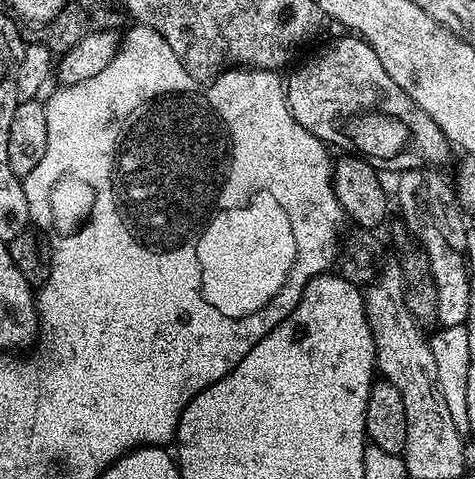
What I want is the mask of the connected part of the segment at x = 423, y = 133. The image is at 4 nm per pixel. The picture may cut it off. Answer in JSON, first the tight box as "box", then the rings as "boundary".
{"box":[286,34,450,164],"boundary":[[[340,34],[333,44],[328,44],[317,56],[312,56],[301,68],[292,72],[292,77],[287,77],[286,91],[288,93],[288,109],[293,118],[302,126],[302,130],[310,130],[314,138],[324,141],[329,146],[335,146],[340,140],[340,132],[364,156],[373,156],[376,160],[392,160],[399,152],[413,152],[420,160],[428,164],[440,164],[448,156],[450,145],[442,130],[386,74],[382,62],[378,62],[378,54],[365,40],[355,34]]]}

